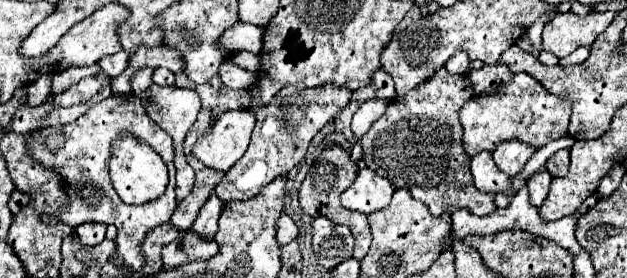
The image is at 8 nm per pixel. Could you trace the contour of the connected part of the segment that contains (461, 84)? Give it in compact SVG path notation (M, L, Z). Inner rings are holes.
M440 68L432 78L412 88L406 96L390 100L386 112L370 126L370 130L360 138L364 148L364 164L374 170L378 176L390 180L396 188L408 190L416 200L424 202L434 216L444 212L454 212L458 208L468 208L476 216L486 216L496 210L494 194L484 194L474 190L472 174L470 174L470 158L462 148L462 124L458 120L460 108L470 100L472 84L468 76L452 76L446 68Z

